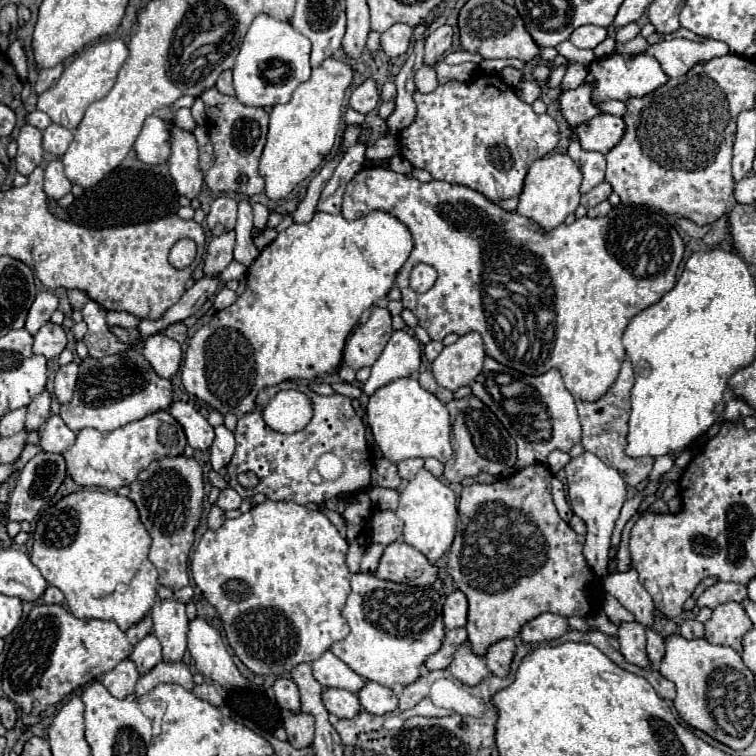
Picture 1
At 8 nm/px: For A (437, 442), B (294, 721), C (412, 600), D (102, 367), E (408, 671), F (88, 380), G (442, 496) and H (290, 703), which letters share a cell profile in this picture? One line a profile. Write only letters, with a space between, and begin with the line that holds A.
A
B
C E
D F
G
H

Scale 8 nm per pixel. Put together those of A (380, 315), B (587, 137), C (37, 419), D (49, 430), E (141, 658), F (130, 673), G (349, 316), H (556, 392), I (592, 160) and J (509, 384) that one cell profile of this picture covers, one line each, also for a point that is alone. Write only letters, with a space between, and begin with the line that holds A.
A
B
C
D
E
F
G
H J
I

